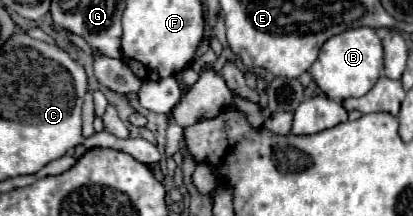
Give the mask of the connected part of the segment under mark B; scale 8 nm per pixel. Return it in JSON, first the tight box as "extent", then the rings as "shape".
{"extent":[310,27,382,101],"shape":[[[372,27],[348,29],[330,37],[318,53],[318,59],[310,67],[310,75],[316,85],[334,101],[348,97],[362,97],[370,91],[370,85],[382,75],[382,41]]]}

